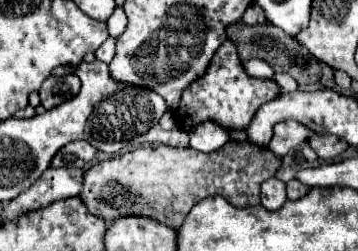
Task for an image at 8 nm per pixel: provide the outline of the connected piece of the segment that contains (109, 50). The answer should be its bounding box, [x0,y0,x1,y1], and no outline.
[96,39,116,63]

